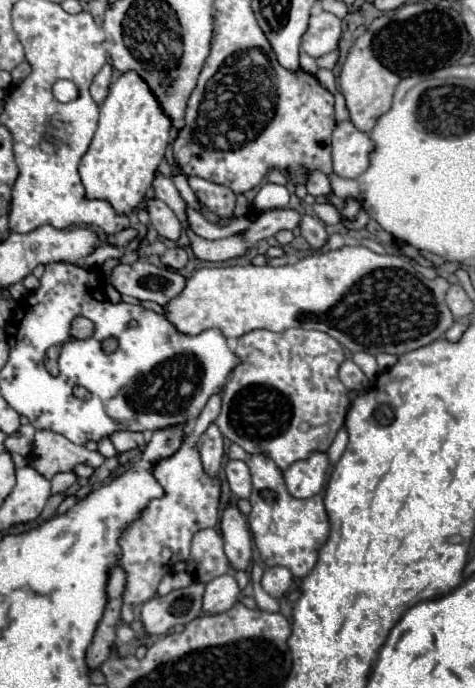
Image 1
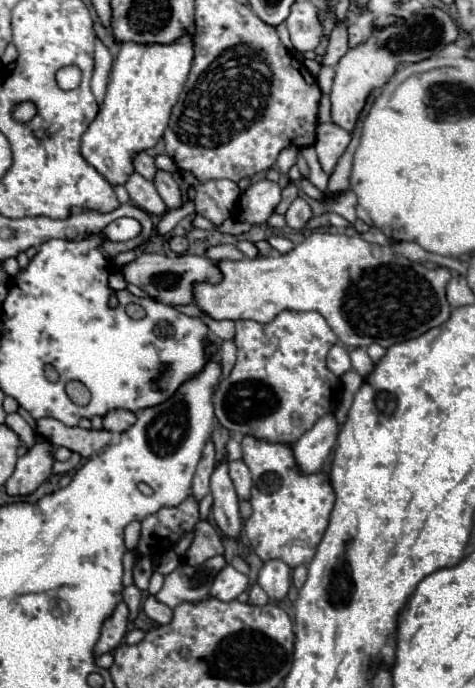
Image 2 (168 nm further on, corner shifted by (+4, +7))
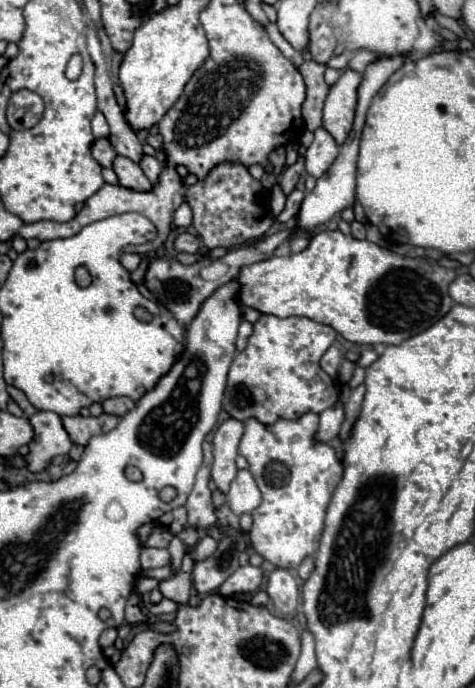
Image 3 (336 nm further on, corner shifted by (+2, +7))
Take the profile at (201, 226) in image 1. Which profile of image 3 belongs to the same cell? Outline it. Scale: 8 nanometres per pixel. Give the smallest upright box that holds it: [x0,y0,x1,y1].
[139,155,163,185]

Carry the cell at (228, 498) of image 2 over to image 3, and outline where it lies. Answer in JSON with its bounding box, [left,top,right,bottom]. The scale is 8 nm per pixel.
[211,419,243,493]

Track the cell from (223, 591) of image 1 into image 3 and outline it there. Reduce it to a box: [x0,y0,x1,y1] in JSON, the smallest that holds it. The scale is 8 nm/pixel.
[219,565,263,597]

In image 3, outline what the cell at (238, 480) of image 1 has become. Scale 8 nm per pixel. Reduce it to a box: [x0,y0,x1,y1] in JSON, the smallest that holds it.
[227,469,261,515]

